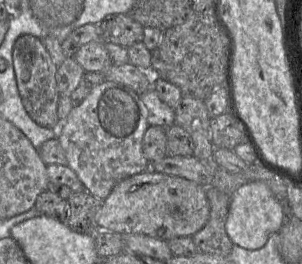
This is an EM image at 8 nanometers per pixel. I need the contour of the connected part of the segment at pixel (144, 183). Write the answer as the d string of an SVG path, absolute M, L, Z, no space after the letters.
M147 169L115 185L102 201L97 225L102 231L147 235L167 242L177 237L192 237L207 224L209 217L210 206L204 186Z

